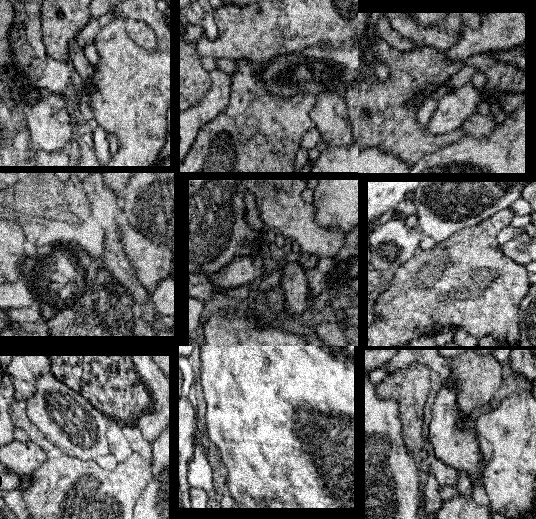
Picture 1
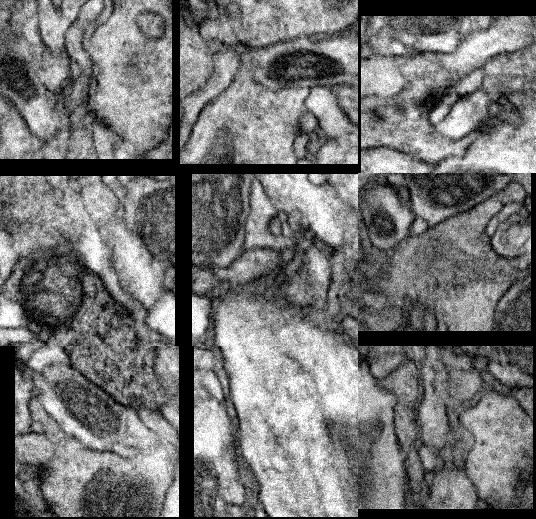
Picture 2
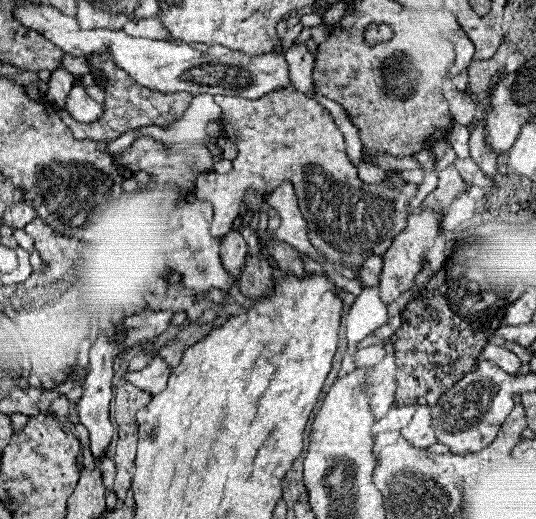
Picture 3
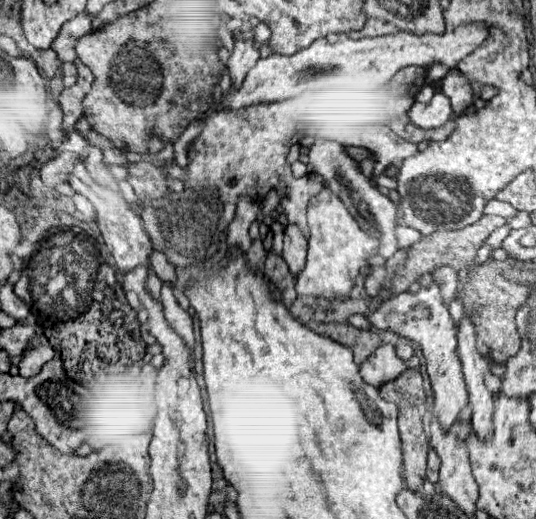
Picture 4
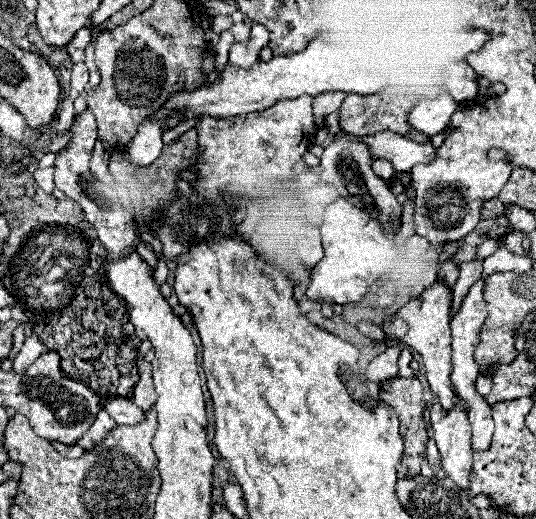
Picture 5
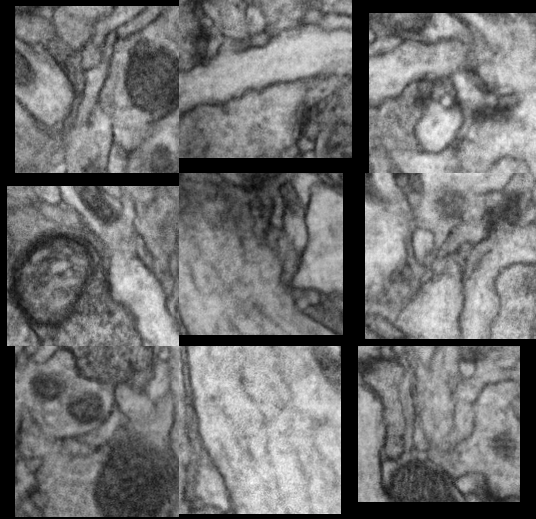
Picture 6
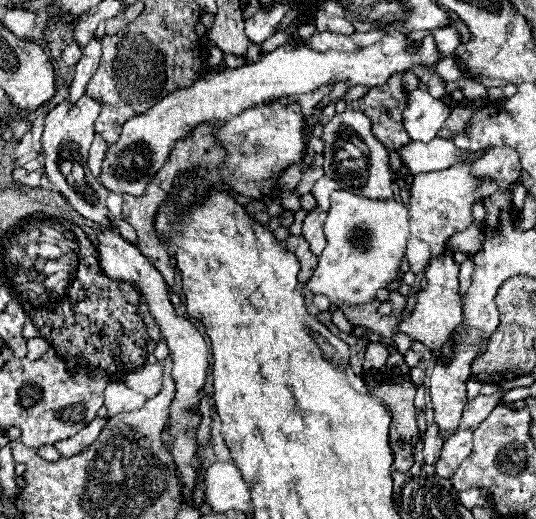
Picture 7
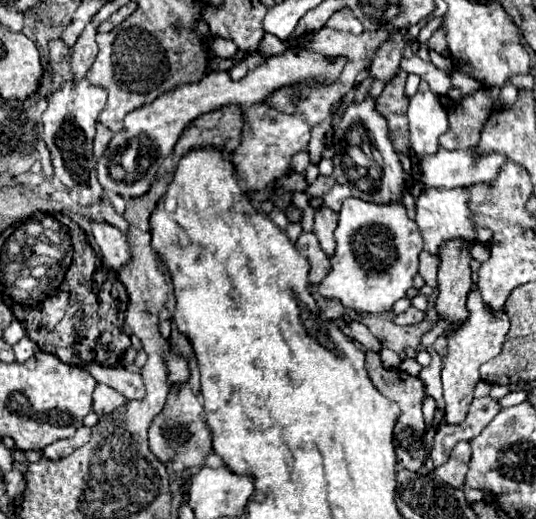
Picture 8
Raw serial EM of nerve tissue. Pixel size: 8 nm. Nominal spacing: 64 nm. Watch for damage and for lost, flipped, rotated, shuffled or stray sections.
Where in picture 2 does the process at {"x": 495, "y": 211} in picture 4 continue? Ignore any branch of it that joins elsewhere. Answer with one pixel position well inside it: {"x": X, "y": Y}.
{"x": 512, "y": 195}

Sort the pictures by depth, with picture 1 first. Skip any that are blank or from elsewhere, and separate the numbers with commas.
1, 2, 3, 4, 5, 6, 7, 8

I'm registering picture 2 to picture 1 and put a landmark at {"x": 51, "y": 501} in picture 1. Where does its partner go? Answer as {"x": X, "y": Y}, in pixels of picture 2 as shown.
{"x": 69, "y": 491}

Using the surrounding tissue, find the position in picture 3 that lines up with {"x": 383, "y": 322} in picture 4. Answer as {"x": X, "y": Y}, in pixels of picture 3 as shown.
{"x": 147, "y": 333}

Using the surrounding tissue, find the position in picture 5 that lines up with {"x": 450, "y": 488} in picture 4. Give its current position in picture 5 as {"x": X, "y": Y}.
{"x": 448, "y": 477}

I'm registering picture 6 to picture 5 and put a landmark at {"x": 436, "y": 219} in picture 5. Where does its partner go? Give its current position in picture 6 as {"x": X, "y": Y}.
{"x": 443, "y": 211}

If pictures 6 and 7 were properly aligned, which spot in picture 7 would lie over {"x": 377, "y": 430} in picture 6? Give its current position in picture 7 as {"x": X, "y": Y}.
{"x": 389, "y": 444}

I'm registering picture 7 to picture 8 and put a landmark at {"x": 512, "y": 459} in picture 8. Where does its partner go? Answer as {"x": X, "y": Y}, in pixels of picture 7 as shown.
{"x": 505, "y": 457}

